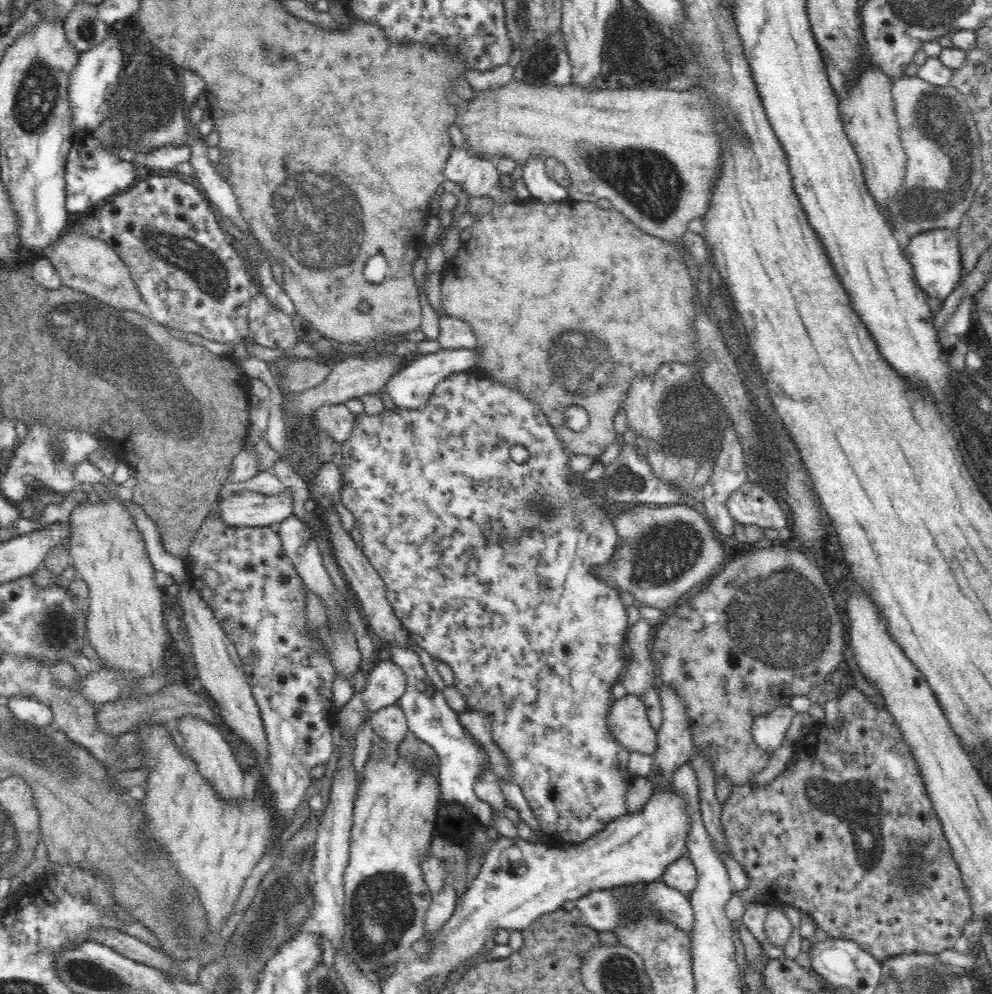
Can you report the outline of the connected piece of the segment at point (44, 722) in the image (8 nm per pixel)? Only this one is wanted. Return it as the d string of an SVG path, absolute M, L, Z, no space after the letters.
M14 695L9 698L7 705L16 718L28 725L35 725L40 731L54 725L54 714L49 704L34 696Z

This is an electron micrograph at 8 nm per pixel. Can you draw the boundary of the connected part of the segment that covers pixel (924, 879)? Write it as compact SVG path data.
M858 688L846 690L837 697L837 701L838 718L834 726L826 726L825 723L811 726L810 732L800 736L794 744L793 754L796 760L792 762L792 766L787 766L783 773L764 785L761 791L749 791L748 784L731 786L731 793L721 810L721 825L731 848L730 855L742 865L749 877L749 886L736 893L746 904L756 902L762 905L789 905L800 912L806 912L813 919L817 932L822 932L828 937L853 940L881 963L887 957L915 951L938 955L942 950L953 948L966 922L972 919L970 897L951 846L928 796L912 751L885 704L879 708Z

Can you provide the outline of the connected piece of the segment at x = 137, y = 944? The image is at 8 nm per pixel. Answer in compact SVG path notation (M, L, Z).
M94 929L89 936L92 941L112 947L114 952L139 963L160 969L164 974L172 976L173 968L171 957L160 949L155 949L130 936L124 931L116 929Z

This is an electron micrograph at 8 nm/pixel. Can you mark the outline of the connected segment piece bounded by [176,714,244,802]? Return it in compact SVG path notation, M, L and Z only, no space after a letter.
M192 714L178 718L176 725L185 741L183 753L193 759L200 774L203 774L204 778L217 790L219 796L228 802L242 800L244 798L243 767L236 761L230 744L222 738L219 728Z

